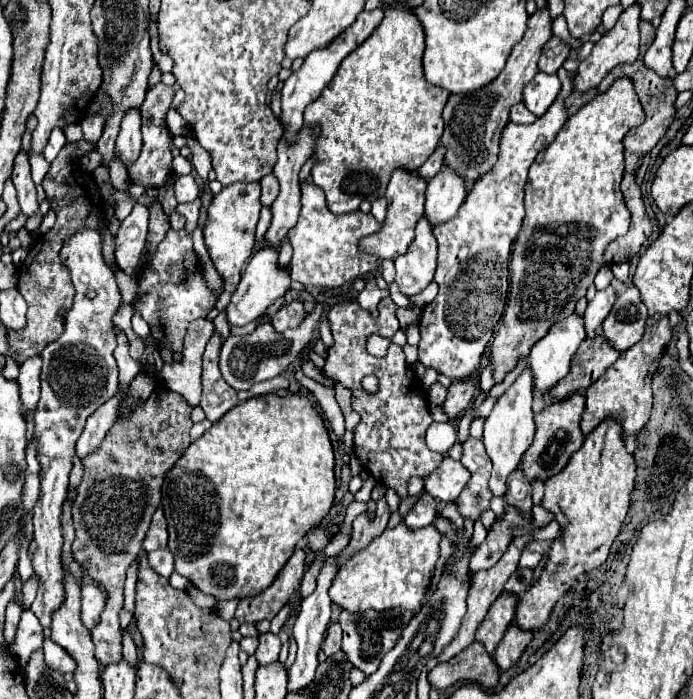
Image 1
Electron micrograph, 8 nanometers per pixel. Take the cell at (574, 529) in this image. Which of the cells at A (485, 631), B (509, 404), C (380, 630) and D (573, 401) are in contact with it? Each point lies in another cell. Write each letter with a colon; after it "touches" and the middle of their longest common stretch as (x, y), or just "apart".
A: touches (516, 609)
B: apart
C: apart
D: touches (568, 461)

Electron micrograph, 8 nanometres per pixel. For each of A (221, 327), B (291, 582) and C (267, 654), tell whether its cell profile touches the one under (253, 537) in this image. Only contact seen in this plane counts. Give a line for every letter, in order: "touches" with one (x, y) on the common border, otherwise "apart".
A: apart
B: touches (275, 576)
C: apart

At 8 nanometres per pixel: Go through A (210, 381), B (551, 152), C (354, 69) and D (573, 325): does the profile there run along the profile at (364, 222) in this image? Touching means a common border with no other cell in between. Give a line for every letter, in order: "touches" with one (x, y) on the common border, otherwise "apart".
A: apart
B: apart
C: touches (326, 201)
D: apart

